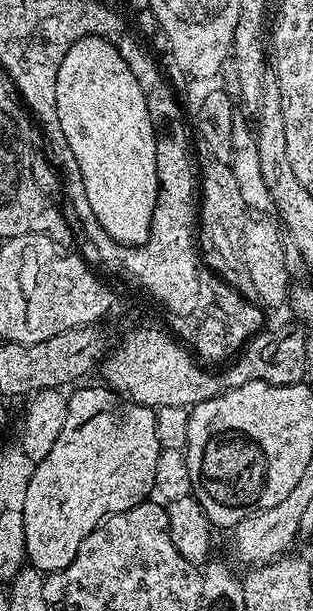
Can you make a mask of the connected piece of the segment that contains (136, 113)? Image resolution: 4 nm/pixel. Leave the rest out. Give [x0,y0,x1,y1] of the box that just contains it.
[56,37,158,245]

